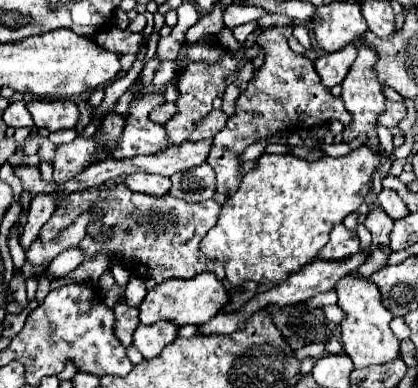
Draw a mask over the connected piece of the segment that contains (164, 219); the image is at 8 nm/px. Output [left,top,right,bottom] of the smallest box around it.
[38,183,224,283]

